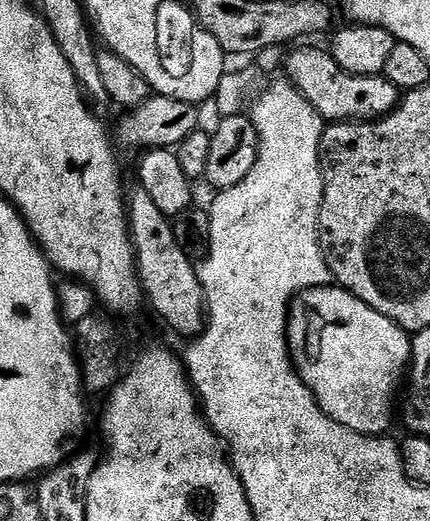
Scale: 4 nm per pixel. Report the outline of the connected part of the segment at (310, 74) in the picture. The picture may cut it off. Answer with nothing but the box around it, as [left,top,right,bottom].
[287,48,401,122]

